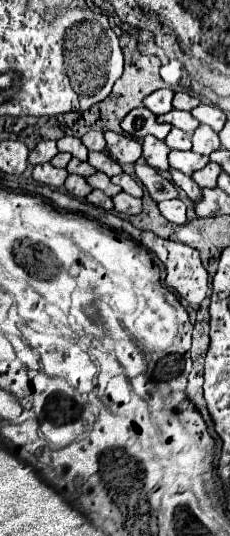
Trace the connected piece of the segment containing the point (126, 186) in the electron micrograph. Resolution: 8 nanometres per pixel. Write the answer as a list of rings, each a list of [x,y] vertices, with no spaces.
[[[125,172],[119,174],[119,176],[113,176],[111,182],[113,184],[119,184],[123,188],[123,192],[127,192],[127,194],[131,194],[135,198],[141,198],[143,196],[143,186],[135,178],[131,178],[129,174],[125,174]]]

